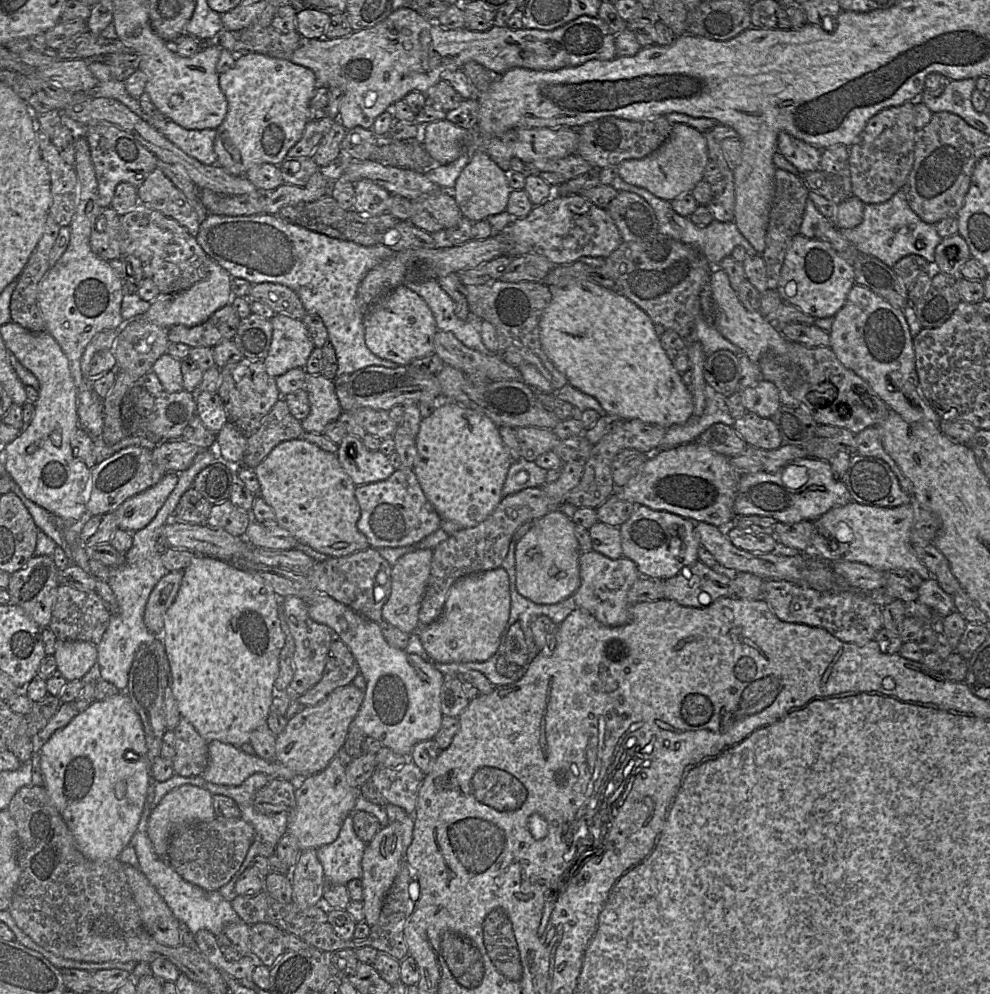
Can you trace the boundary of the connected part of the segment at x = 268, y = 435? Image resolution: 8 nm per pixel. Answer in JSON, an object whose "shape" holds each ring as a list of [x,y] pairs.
{"shape":[[[280,398],[262,419],[260,427],[250,434],[241,466],[255,468],[283,441],[302,438],[306,431],[290,412],[286,401]]]}

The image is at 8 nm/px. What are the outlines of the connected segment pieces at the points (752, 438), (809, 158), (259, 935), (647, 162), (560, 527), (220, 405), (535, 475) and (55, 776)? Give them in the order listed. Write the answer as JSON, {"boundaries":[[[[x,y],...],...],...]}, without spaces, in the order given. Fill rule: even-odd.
{"boundaries":[[[[746,412],[735,419],[735,432],[750,446],[772,450],[784,443],[778,428],[770,418],[761,418],[755,413]]],[[[786,132],[778,134],[777,146],[778,153],[783,155],[801,175],[819,169],[821,149],[797,139]]],[[[269,923],[251,925],[251,950],[257,960],[272,967],[286,951],[283,944],[283,931]]],[[[678,123],[672,126],[669,137],[650,155],[642,159],[622,161],[618,165],[617,175],[626,183],[644,188],[654,196],[671,202],[677,197],[691,193],[703,179],[708,162],[704,135],[690,126]]],[[[559,510],[531,523],[529,531],[516,545],[516,589],[536,604],[556,604],[571,597],[581,584],[580,549],[574,532],[577,525]]],[[[200,391],[196,392],[195,400],[196,414],[203,424],[217,435],[230,420],[223,399],[217,392]]],[[[520,457],[511,464],[504,486],[502,498],[527,488],[542,487],[548,470],[536,465],[535,461],[527,461]]],[[[125,692],[95,700],[66,726],[56,730],[40,749],[43,786],[70,830],[76,847],[89,860],[119,857],[134,836],[150,784],[151,764],[142,721]]]]}

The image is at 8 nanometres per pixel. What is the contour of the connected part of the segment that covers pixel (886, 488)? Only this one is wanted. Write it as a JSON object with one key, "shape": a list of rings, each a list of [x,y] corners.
{"shape":[[[851,455],[844,484],[852,500],[863,505],[897,507],[912,502],[889,465],[880,458]]]}

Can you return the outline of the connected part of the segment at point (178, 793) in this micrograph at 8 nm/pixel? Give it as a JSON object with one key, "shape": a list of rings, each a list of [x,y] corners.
{"shape":[[[191,784],[181,785],[167,793],[160,803],[151,811],[148,819],[147,833],[155,852],[167,859],[167,850],[173,832],[184,824],[210,821],[216,817],[213,808],[213,794],[204,788]]]}

